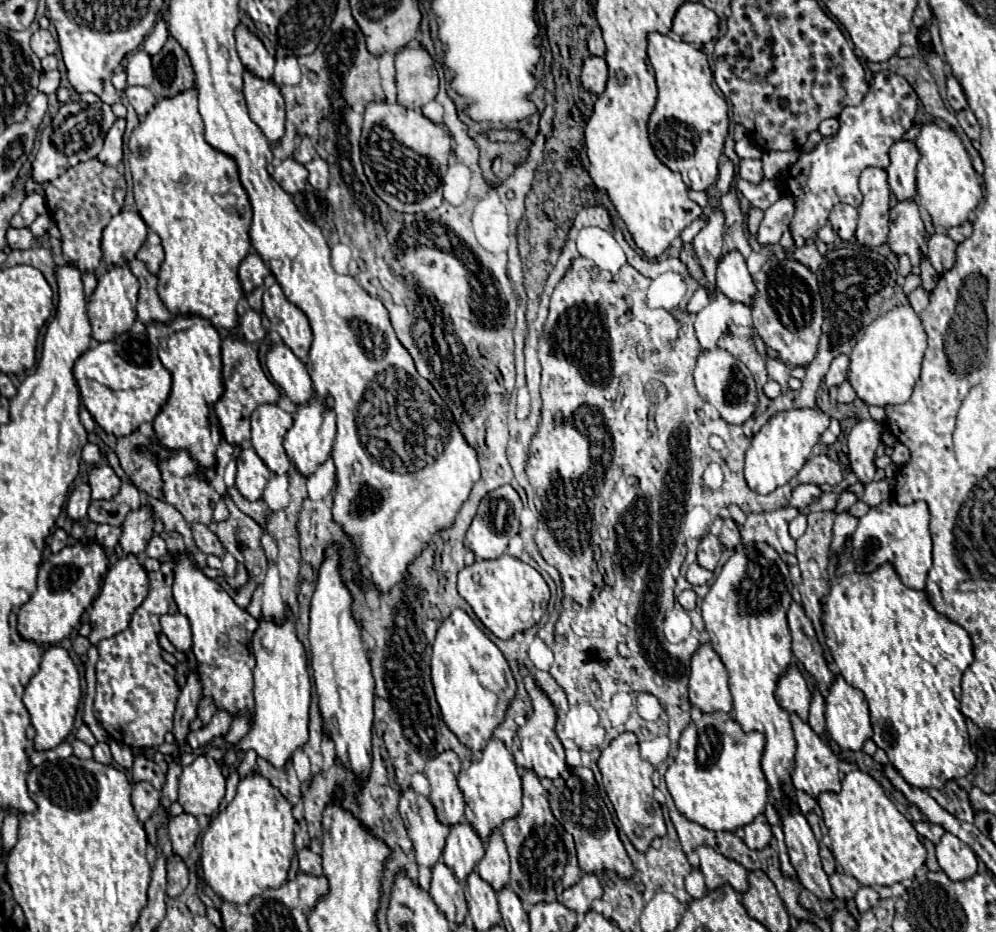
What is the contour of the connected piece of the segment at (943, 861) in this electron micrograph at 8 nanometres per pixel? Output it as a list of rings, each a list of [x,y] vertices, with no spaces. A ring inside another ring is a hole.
[[[944,833],[944,837],[936,845],[936,857],[942,871],[952,881],[966,881],[978,871],[978,859],[974,851],[952,833]]]

